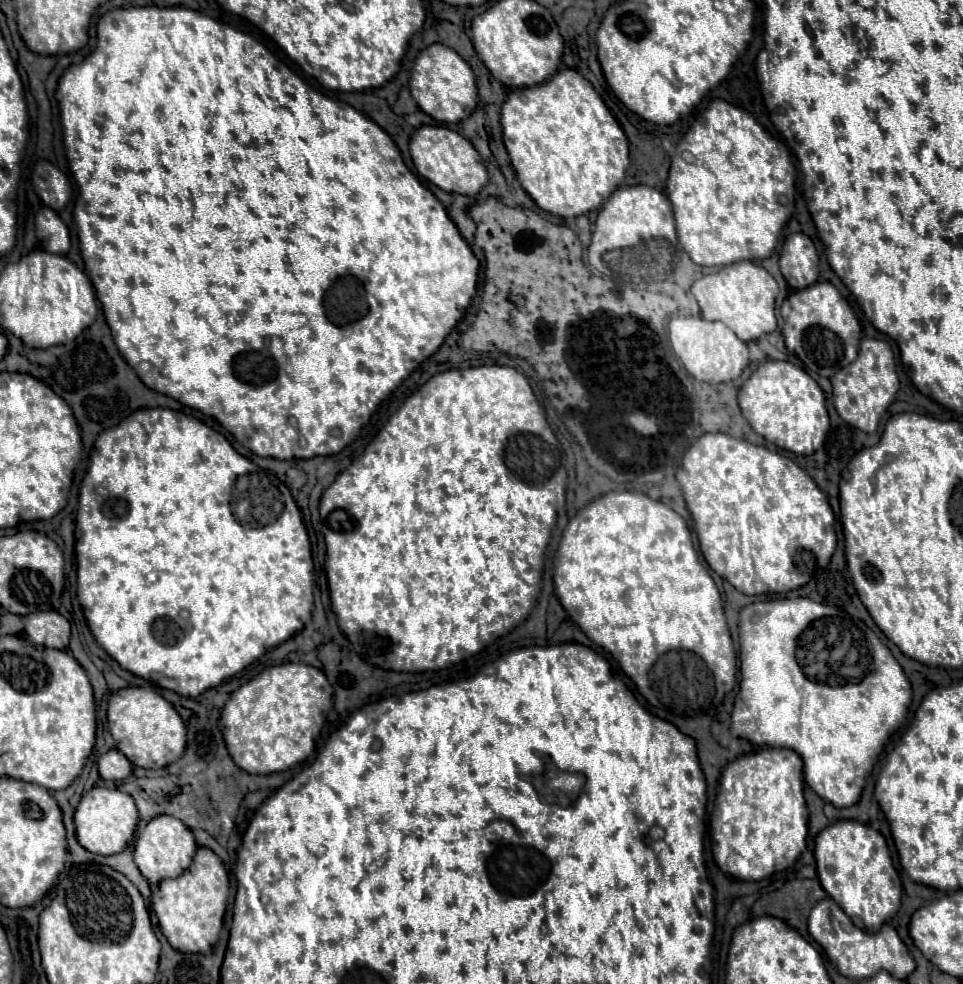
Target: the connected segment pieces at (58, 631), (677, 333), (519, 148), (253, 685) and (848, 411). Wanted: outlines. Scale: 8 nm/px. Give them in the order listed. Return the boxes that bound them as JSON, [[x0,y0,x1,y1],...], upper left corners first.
[[25,610,71,650],[669,316,749,384],[501,68,629,218],[221,662,333,774],[831,338,899,434]]

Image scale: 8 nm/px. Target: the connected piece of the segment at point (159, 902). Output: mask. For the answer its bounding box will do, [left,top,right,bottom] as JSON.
[151,848,229,954]

